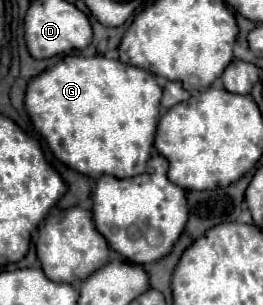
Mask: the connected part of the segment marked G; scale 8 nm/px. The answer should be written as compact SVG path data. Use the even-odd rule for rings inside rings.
M66 56L56 66L30 80L24 104L34 128L60 162L92 178L102 174L130 178L146 170L160 116L160 98L162 88L158 86L156 76L142 68L122 64L120 60L110 60L106 56Z

